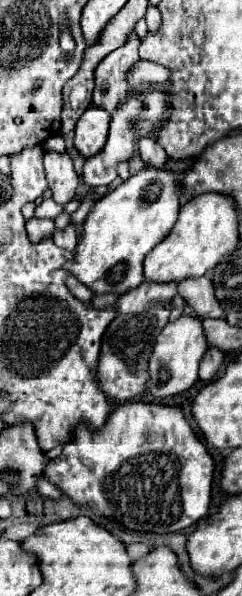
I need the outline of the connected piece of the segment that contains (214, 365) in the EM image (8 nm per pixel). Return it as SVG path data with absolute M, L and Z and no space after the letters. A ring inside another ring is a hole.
M208 348L208 352L204 354L204 358L200 362L200 378L206 380L206 382L212 380L216 376L218 368L222 366L222 362L224 362L224 352Z

